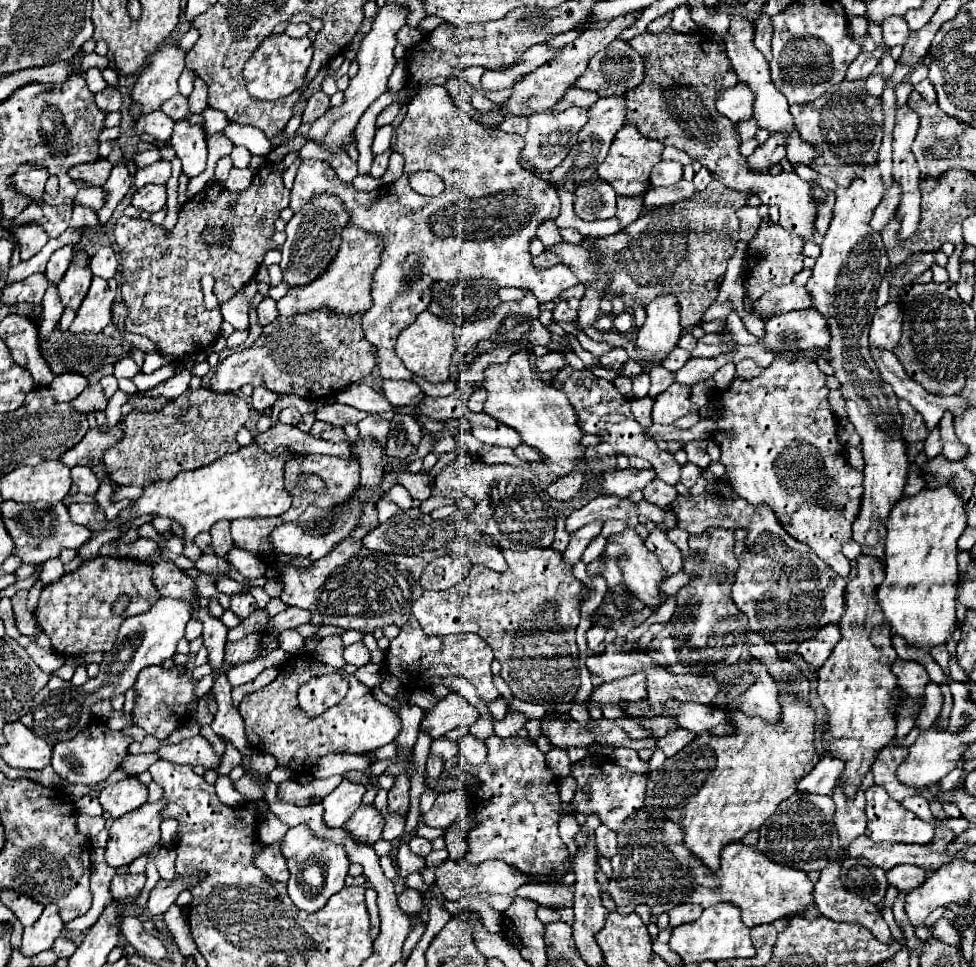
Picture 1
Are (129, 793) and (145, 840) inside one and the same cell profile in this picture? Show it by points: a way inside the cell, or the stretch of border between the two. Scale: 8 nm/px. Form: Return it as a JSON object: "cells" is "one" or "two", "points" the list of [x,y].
{"cells":"two","points":[[112,819],[122,818],[122,815],[138,810],[138,807],[141,807],[148,801]]}

